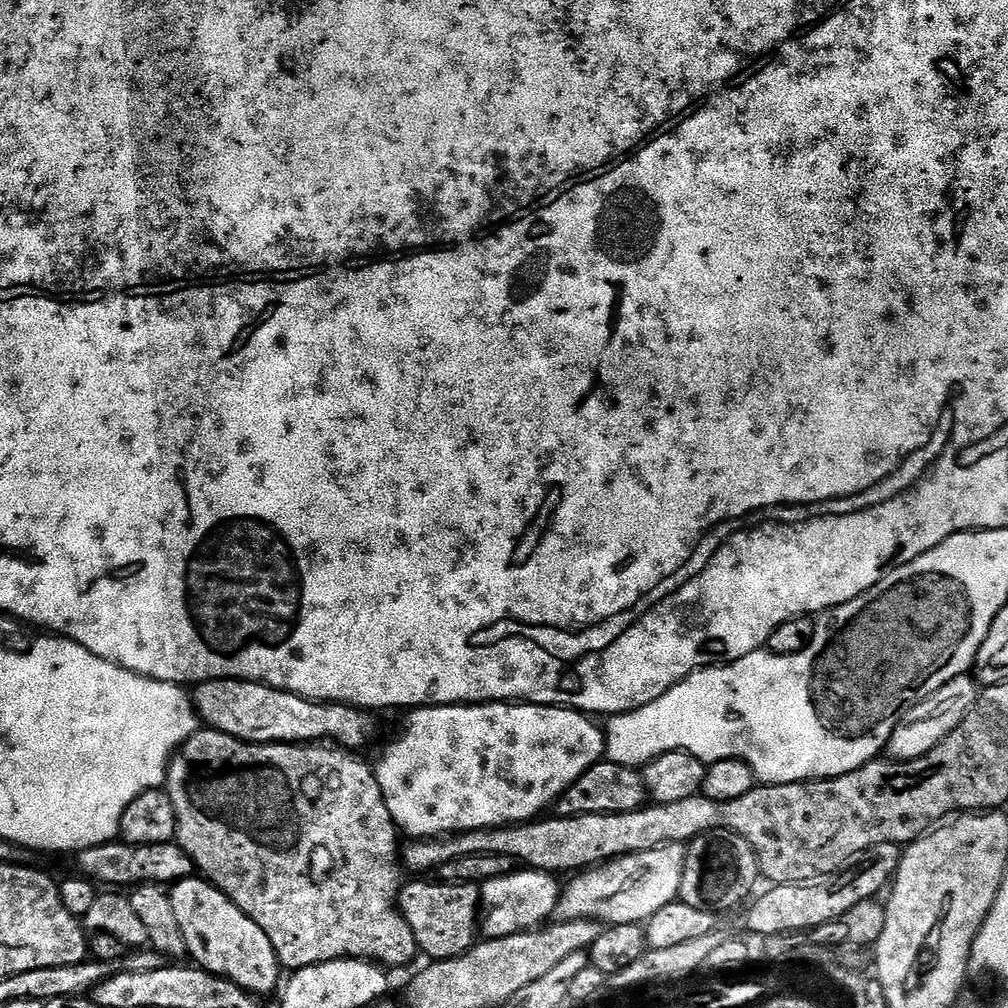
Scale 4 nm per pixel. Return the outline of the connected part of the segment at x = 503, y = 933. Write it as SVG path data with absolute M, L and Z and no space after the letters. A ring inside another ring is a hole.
M517 870L509 876L483 881L480 888L483 935L497 940L541 927L555 913L556 903L560 901L562 884L556 880L559 879L550 872Z

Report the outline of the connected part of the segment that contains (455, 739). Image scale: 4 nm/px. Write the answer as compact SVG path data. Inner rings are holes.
M527 702L438 704L435 708L413 708L405 716L400 733L374 760L374 771L386 810L408 838L435 838L529 823L543 817L571 784L606 756L601 725L599 728L595 719L575 708Z

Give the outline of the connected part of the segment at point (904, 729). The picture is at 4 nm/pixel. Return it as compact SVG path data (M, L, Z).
M965 674L946 682L942 690L930 694L930 698L914 706L914 710L907 712L902 722L898 722L888 743L887 755L896 762L922 758L930 750L934 750L934 746L941 744L960 725L962 718L966 718L966 714L976 704L977 695L978 684L971 675Z

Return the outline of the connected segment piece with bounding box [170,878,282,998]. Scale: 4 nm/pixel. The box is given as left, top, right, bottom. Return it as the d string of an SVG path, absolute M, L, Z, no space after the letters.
M203 878L180 880L171 885L170 895L178 926L182 926L182 938L186 938L188 956L196 959L193 961L199 967L215 976L225 976L260 998L281 987L280 959L274 954L274 946L270 946L270 938L262 934L258 922L242 914L237 904Z

